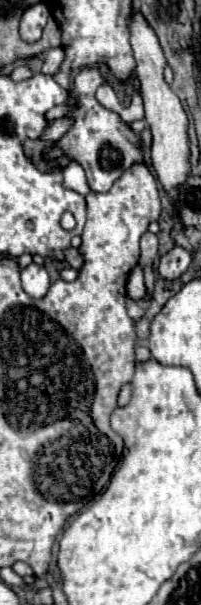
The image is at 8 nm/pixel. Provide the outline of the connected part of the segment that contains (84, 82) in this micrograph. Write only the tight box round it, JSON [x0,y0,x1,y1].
[50,69,142,191]

